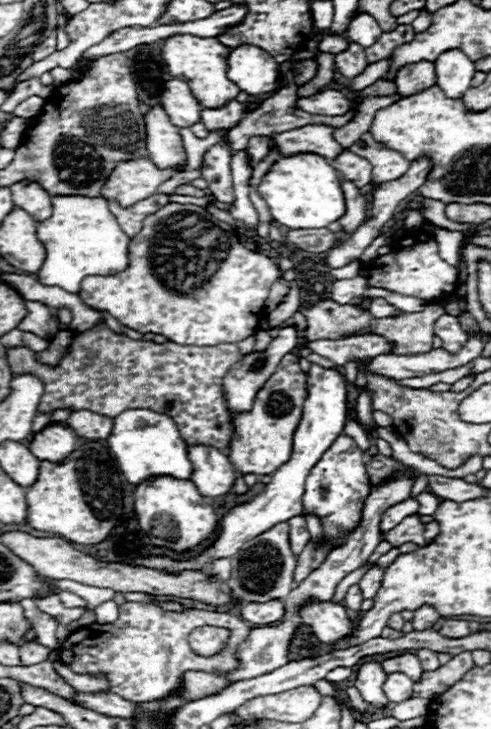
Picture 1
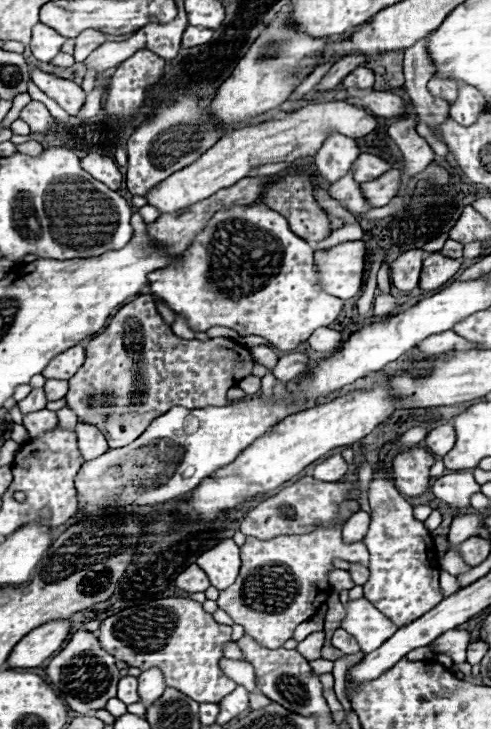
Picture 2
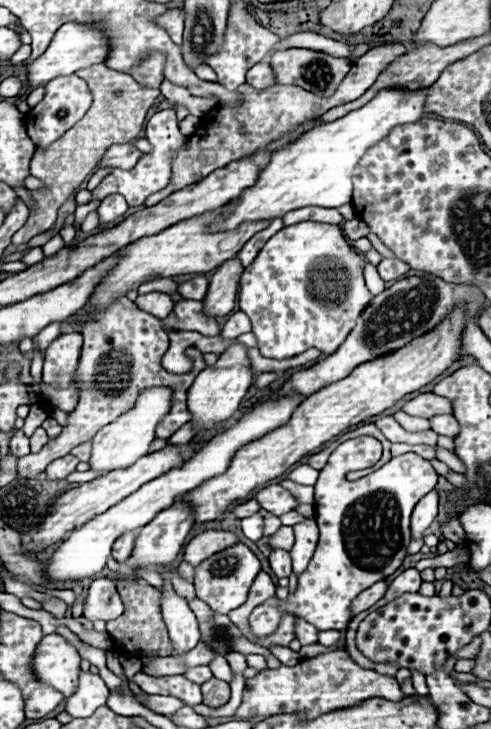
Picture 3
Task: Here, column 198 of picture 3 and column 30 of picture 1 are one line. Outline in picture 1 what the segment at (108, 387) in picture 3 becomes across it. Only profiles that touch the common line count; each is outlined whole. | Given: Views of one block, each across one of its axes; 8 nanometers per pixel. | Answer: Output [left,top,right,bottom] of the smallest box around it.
[6,326,242,448]

